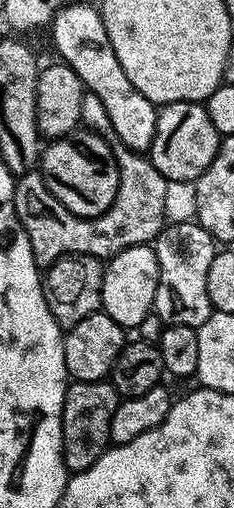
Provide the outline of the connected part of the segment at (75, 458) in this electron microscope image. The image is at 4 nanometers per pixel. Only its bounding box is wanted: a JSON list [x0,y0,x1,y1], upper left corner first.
[62,379,120,473]

